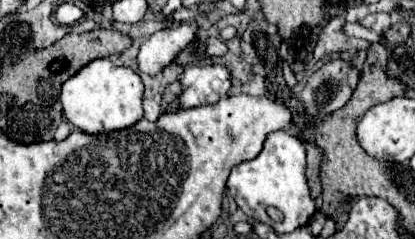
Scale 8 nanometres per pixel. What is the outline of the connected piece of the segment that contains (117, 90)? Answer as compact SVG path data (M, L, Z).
M96 59L62 85L60 103L64 107L66 121L74 129L80 129L88 135L100 135L128 129L136 121L140 121L144 117L142 93L144 85L132 69L114 67L110 59Z

